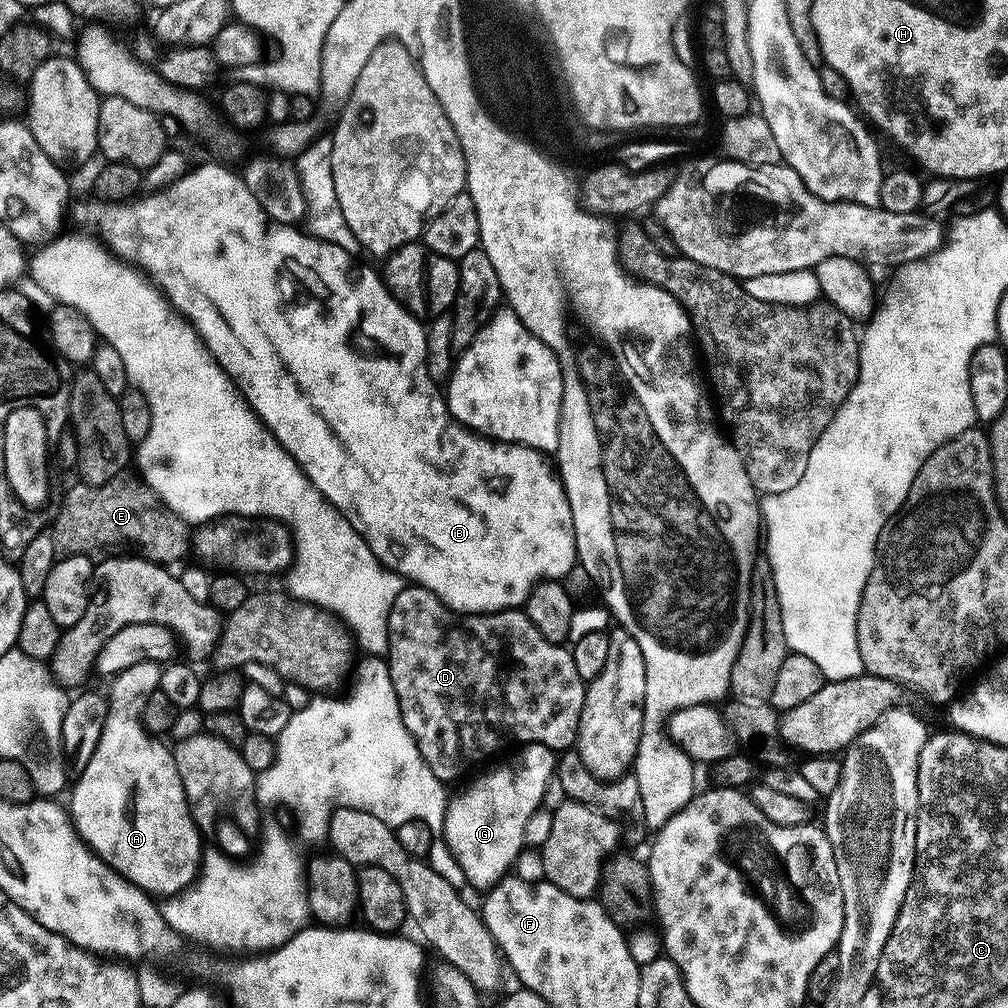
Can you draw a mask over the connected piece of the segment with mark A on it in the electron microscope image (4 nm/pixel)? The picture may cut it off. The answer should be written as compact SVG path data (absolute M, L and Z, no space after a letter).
M142 662L120 672L111 681L112 689L106 692L108 713L102 738L94 750L94 758L90 758L86 770L75 781L70 815L84 843L119 876L125 876L131 884L137 884L143 892L153 897L166 898L183 892L195 881L202 859L202 832L188 809L186 790L182 790L182 778L178 778L178 766L172 757L172 748L164 745L160 741L163 739L157 738L144 727L144 707L150 694L160 687L160 670L159 664Z

